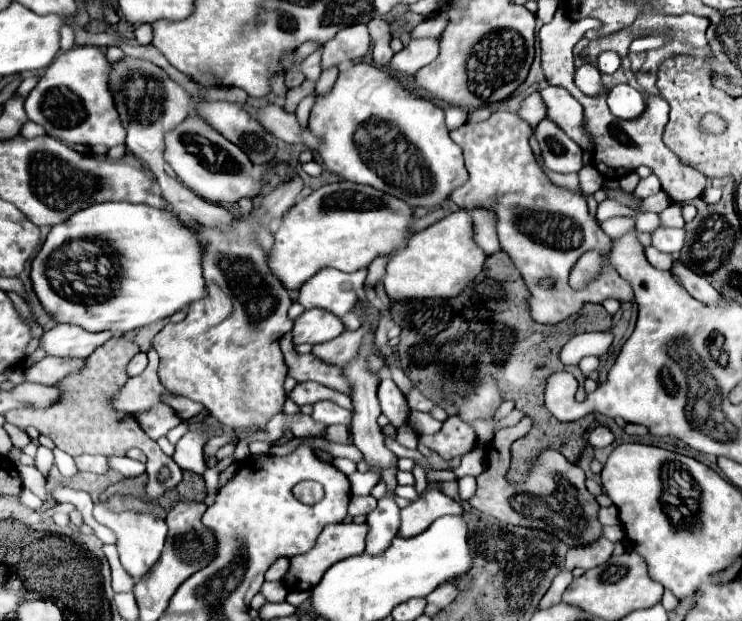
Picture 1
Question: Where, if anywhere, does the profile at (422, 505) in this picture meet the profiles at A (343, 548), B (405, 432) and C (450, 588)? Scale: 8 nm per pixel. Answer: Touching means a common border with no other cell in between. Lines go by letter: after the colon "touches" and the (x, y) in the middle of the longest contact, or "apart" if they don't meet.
A: apart
B: apart
C: apart

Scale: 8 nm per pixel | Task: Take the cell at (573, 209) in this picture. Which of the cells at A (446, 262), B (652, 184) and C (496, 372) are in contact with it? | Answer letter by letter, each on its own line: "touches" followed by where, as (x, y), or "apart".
A: touches (462, 209)
B: apart
C: touches (530, 295)

